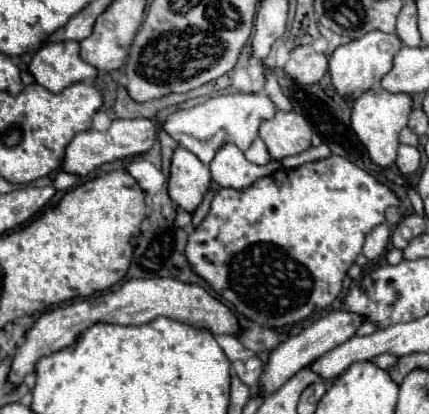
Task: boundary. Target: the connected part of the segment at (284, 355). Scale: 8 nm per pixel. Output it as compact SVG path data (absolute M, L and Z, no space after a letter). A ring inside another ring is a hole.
M339 309L339 311L331 311L323 317L319 317L315 323L311 323L307 329L303 329L299 335L289 337L287 341L283 341L277 349L271 351L269 355L269 363L267 363L267 371L261 375L259 381L259 393L269 393L279 389L285 381L289 381L295 373L299 373L301 369L305 369L309 363L313 363L317 357L325 355L327 351L335 349L337 345L345 343L347 339L351 339L355 335L355 331L361 327L361 323L365 321L365 317L347 311L347 309Z

